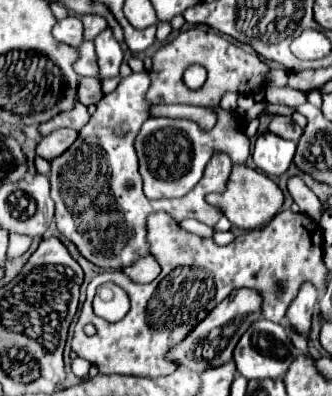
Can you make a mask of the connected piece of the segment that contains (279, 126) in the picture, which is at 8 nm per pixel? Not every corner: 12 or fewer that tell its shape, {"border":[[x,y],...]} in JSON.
{"border":[[273,116],[269,130],[299,140],[303,130],[289,116]]}

